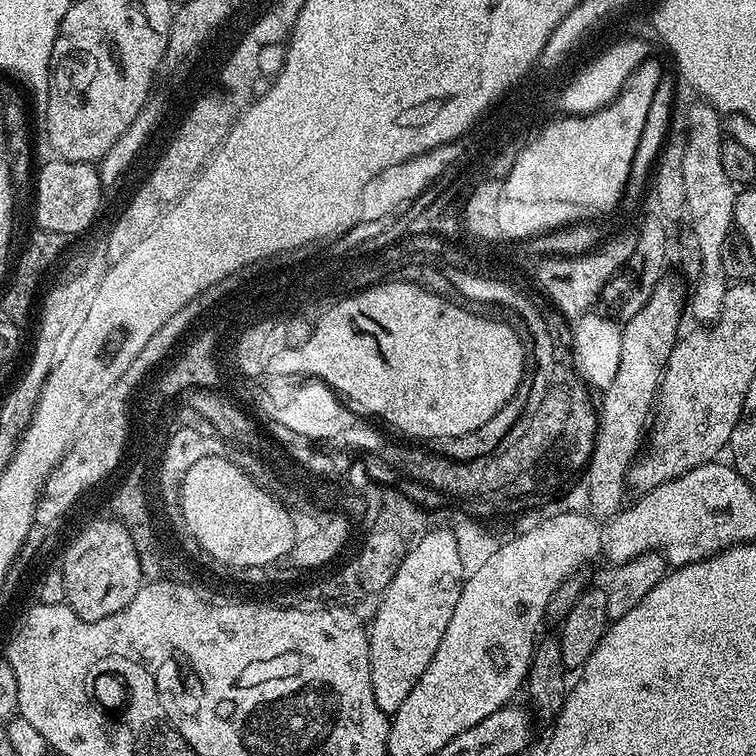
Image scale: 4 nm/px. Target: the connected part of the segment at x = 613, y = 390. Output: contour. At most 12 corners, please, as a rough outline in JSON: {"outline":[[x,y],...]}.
{"outline":[[661,277],[622,328],[586,469],[588,514],[616,516],[685,283]]}

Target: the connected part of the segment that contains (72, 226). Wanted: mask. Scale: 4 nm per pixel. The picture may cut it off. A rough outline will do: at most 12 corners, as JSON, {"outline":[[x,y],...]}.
{"outline":[[52,158],[34,180],[37,227],[86,231],[104,187],[95,165]]}

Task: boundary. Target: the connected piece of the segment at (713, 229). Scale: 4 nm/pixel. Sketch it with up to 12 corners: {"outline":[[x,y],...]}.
{"outline":[[688,112],[686,213],[702,249],[690,292],[697,325],[722,314],[738,188],[722,170],[722,116]]}

